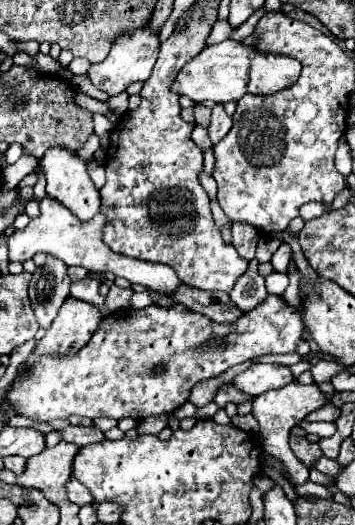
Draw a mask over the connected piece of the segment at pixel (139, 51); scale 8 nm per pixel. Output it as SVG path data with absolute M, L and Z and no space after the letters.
M146 26L138 28L138 30L130 30L128 34L116 38L116 42L112 44L112 50L108 54L108 58L96 66L90 66L88 70L88 78L92 80L92 84L106 92L108 96L116 96L120 92L124 92L132 82L146 82L148 76L152 74L152 66L158 58L158 36Z

